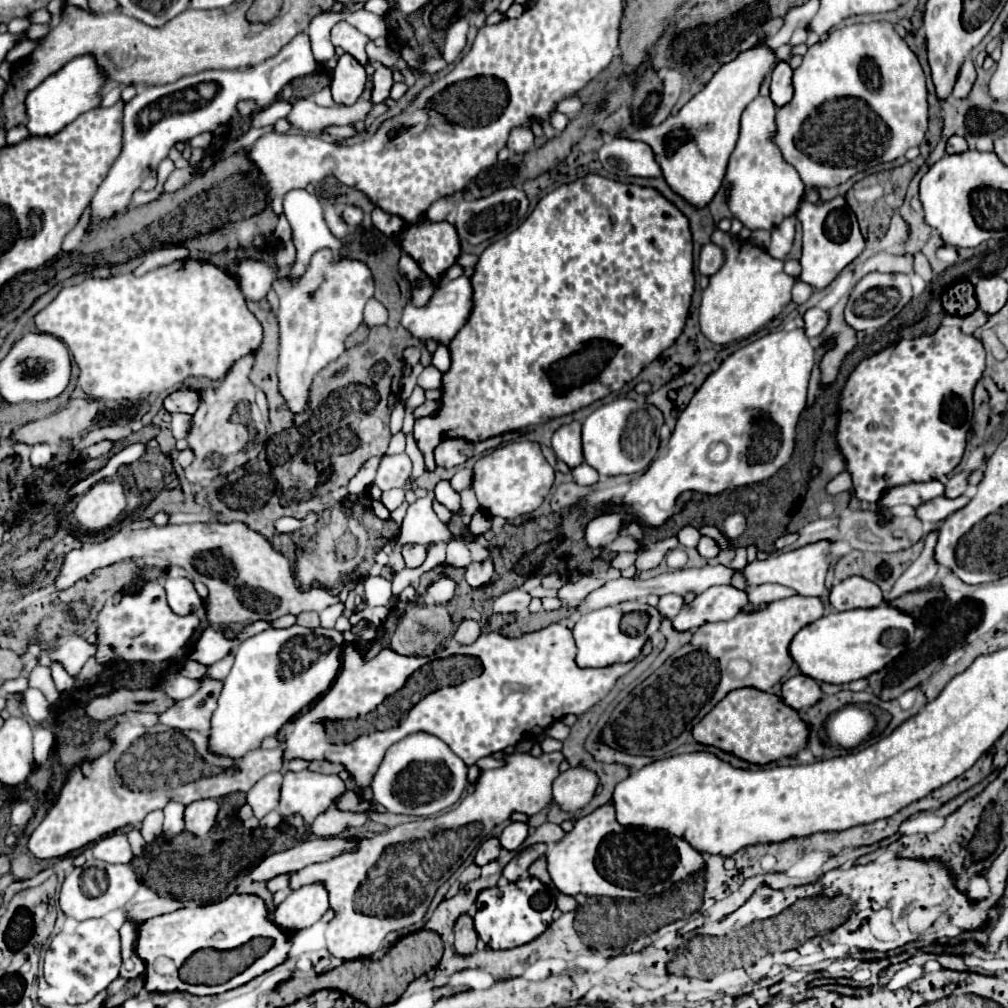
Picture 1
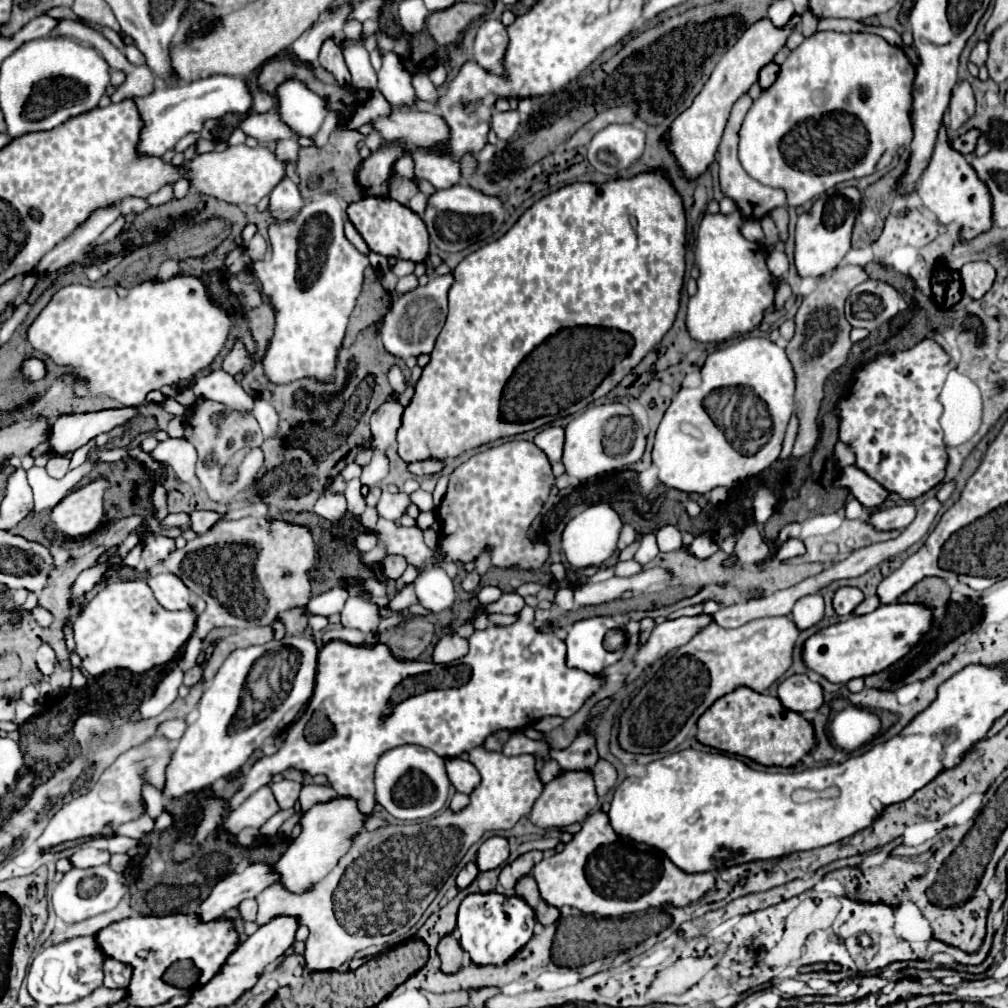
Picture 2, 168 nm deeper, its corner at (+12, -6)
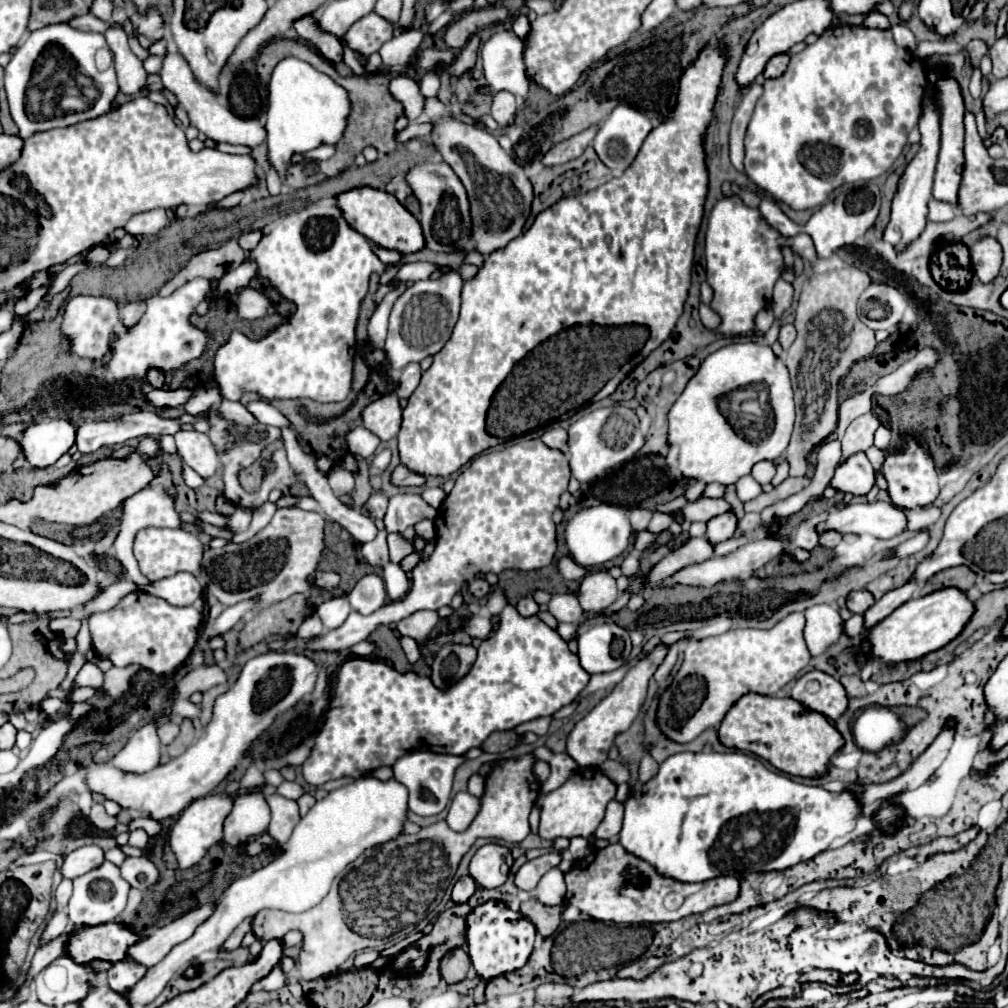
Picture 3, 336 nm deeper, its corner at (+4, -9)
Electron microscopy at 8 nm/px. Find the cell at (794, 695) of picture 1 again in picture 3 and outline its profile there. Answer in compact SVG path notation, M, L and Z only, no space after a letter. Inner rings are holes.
M818 670L808 672L796 680L792 698L830 720L838 720L848 710L848 696L844 686L834 676Z

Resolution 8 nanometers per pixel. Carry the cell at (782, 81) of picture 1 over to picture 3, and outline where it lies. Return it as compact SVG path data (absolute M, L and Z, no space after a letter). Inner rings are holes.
M786 52L772 56L772 58L768 60L766 68L764 68L764 78L778 78L778 76L782 76L784 70L786 70L786 66L788 66L788 58L790 58L790 56L788 56Z

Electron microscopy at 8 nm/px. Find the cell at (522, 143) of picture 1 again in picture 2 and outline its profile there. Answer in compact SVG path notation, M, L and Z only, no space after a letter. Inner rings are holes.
M508 111L508 113L494 113L492 117L492 129L494 133L498 135L500 141L510 141L512 135L516 133L520 125L520 119L518 119L518 111Z

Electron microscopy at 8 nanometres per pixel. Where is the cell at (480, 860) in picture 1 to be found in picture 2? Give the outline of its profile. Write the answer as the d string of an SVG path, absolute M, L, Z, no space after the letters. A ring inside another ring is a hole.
M472 861L472 863L468 863L468 865L458 873L456 885L458 885L460 889L464 889L464 887L468 887L468 885L476 879L476 875L478 875L478 867L476 867L476 863Z

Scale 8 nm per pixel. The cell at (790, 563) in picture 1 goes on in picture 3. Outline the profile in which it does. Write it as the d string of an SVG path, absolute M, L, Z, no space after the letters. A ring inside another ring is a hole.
M824 604L824 608L814 606L806 610L804 638L812 656L820 656L832 644L836 644L842 630L844 630L844 620L840 618L834 606Z

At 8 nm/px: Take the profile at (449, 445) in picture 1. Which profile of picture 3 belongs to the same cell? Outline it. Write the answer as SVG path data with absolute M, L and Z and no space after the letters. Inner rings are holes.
M402 464L392 470L392 478L390 478L390 482L392 482L394 486L422 486L424 480L426 480L424 476L410 472L410 470L408 470L406 466L402 466Z

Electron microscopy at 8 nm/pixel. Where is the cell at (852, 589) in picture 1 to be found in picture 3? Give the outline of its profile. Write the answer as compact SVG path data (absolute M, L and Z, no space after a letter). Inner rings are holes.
M856 590L856 592L850 592L848 598L846 598L846 606L852 614L862 614L866 612L870 606L874 604L874 598L868 590Z

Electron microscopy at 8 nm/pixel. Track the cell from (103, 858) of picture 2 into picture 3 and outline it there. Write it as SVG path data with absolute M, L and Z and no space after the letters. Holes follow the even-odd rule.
M82 846L82 848L70 852L68 856L64 856L60 874L64 878L74 880L74 878L90 872L92 868L98 868L102 862L104 862L104 852L98 846Z

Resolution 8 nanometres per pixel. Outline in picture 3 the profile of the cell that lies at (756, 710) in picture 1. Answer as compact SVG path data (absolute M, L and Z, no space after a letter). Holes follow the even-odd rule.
M744 694L726 714L718 728L720 742L728 748L738 748L742 752L752 752L764 760L768 760L774 768L790 774L790 776L802 776L802 778L820 778L828 772L830 758L844 746L842 734L834 728L834 724L824 718L824 714L808 710L794 698L778 698L778 696L762 696L762 694Z

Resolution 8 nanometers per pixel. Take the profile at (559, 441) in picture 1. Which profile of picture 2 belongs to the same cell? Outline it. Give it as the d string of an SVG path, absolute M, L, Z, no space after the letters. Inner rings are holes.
M558 425L546 427L544 431L540 431L534 437L534 443L536 443L536 447L540 447L548 455L548 459L552 463L560 461L560 455L564 451L564 429Z

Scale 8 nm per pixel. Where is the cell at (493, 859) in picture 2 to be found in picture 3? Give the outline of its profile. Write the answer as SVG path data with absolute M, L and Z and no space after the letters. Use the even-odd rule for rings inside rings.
M500 844L482 846L470 860L468 872L482 888L498 888L506 882L508 872L512 868L510 848Z

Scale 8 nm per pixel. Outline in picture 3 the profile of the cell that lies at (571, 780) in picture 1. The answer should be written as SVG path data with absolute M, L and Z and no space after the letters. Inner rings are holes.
M580 768L572 778L568 778L560 788L552 790L546 796L538 796L536 804L540 806L540 830L538 834L546 840L554 840L558 836L564 838L592 838L598 824L604 818L606 804L614 800L616 784L600 770L600 768Z

